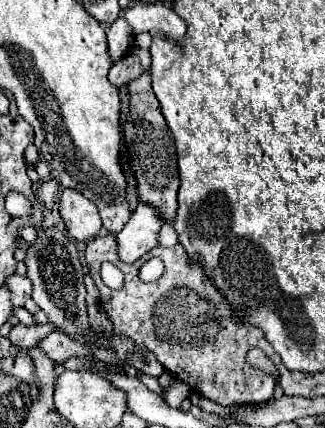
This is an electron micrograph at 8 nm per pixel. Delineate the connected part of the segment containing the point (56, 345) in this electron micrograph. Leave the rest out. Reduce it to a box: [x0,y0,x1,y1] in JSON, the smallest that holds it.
[37,332,91,364]

